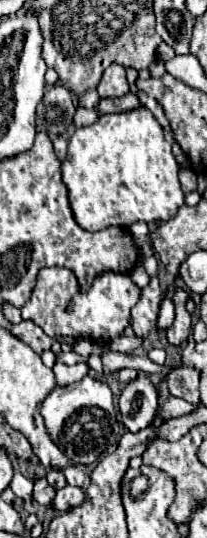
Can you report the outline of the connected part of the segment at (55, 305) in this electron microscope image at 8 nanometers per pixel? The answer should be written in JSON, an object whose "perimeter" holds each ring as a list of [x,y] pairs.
{"perimeter":[[[41,268],[37,284],[29,302],[21,308],[23,320],[33,320],[51,338],[73,336],[77,340],[89,338],[97,344],[107,344],[119,336],[131,324],[131,308],[139,302],[141,290],[133,284],[129,274],[103,272],[99,274],[89,290],[79,290],[77,276],[67,268]]]}

